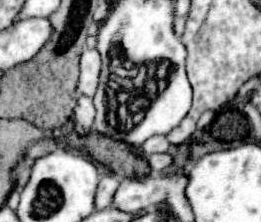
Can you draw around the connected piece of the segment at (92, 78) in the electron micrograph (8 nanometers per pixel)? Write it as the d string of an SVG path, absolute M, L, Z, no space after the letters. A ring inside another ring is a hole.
M84 50L80 60L80 80L78 80L78 94L94 96L100 76L100 54L98 50Z

